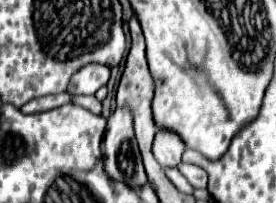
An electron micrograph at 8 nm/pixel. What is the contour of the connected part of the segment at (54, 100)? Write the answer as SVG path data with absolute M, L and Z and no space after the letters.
M68 91L66 93L60 93L60 95L48 95L48 97L40 97L40 99L32 99L28 101L24 107L20 107L22 113L42 113L42 111L50 111L50 109L56 109L56 107L62 107L66 103L72 103L74 95L70 95Z

